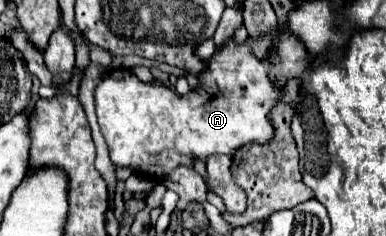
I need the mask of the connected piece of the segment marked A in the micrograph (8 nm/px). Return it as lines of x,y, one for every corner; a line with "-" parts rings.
274,30
270,36
270,48
262,60
258,60
252,52
252,46
248,42
236,44
234,38
228,38
224,46
206,60
204,72
198,72
198,86
192,88
188,94
180,96
170,86
166,86
160,80
152,82
140,82
132,70
120,68
108,72
108,76
96,86
96,114
98,124
102,130
102,136
106,138
106,144
110,148
110,158
114,166
118,168
132,168
134,172
144,174
148,158
152,158
150,164
158,162
160,158
174,158
174,170
178,166
188,166
194,170
196,160
208,160
212,154
230,154
246,144
268,144
274,138
274,126
270,122
270,110
280,102
282,88
274,84
272,78
268,78
268,72
272,68
272,62
276,58
276,48
280,40
280,30

